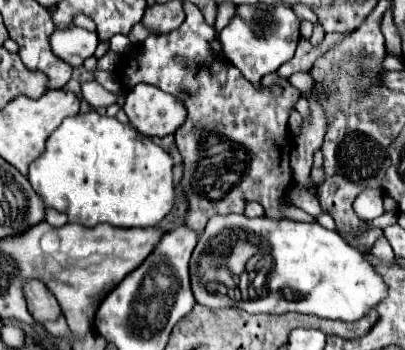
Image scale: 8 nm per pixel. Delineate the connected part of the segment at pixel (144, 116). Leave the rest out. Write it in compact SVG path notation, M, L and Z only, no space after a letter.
M136 84L128 92L122 108L130 118L130 124L150 138L174 134L186 120L186 108L174 96L168 96L150 84Z

